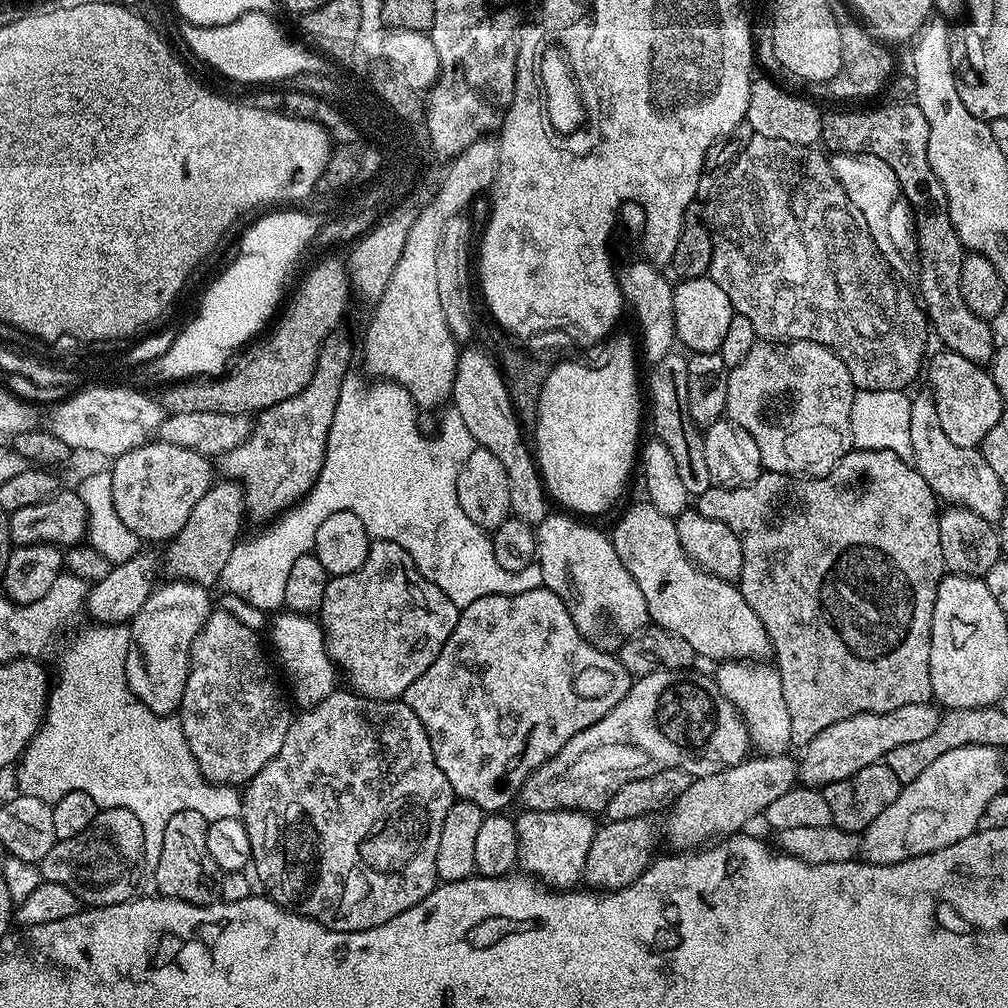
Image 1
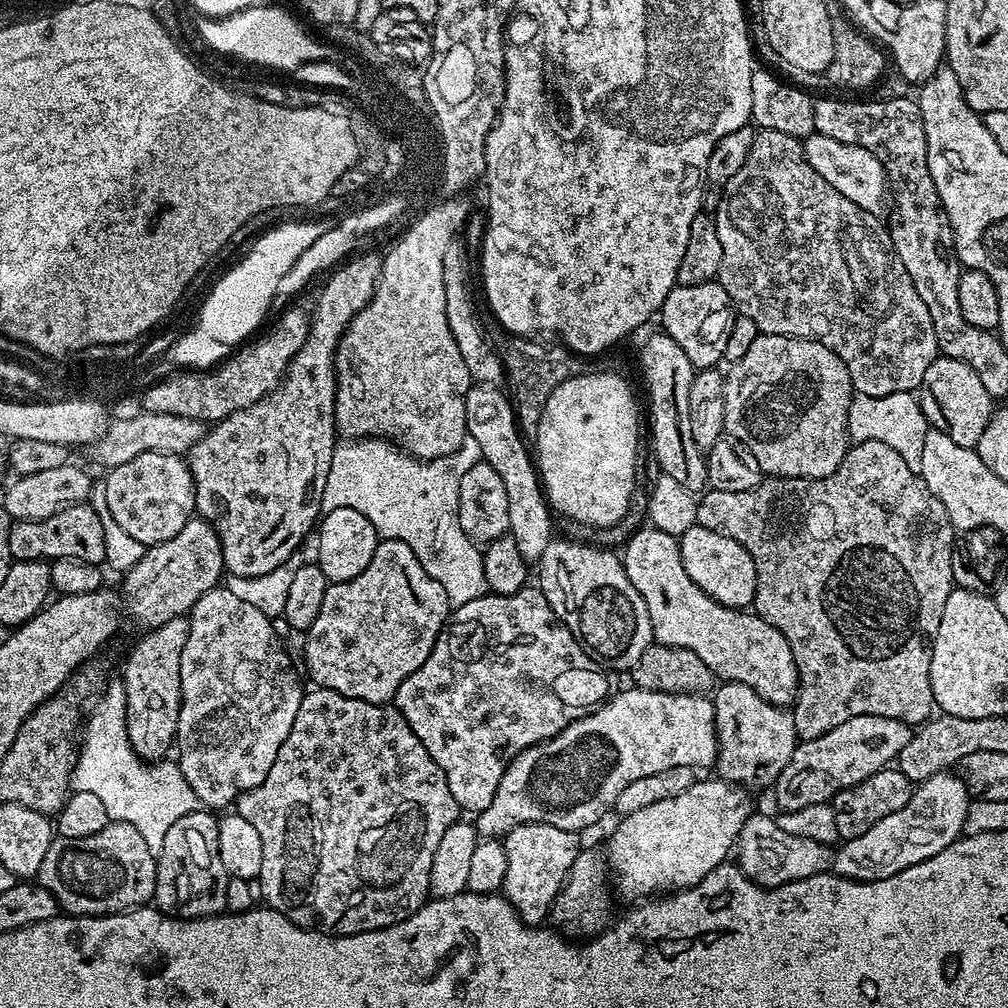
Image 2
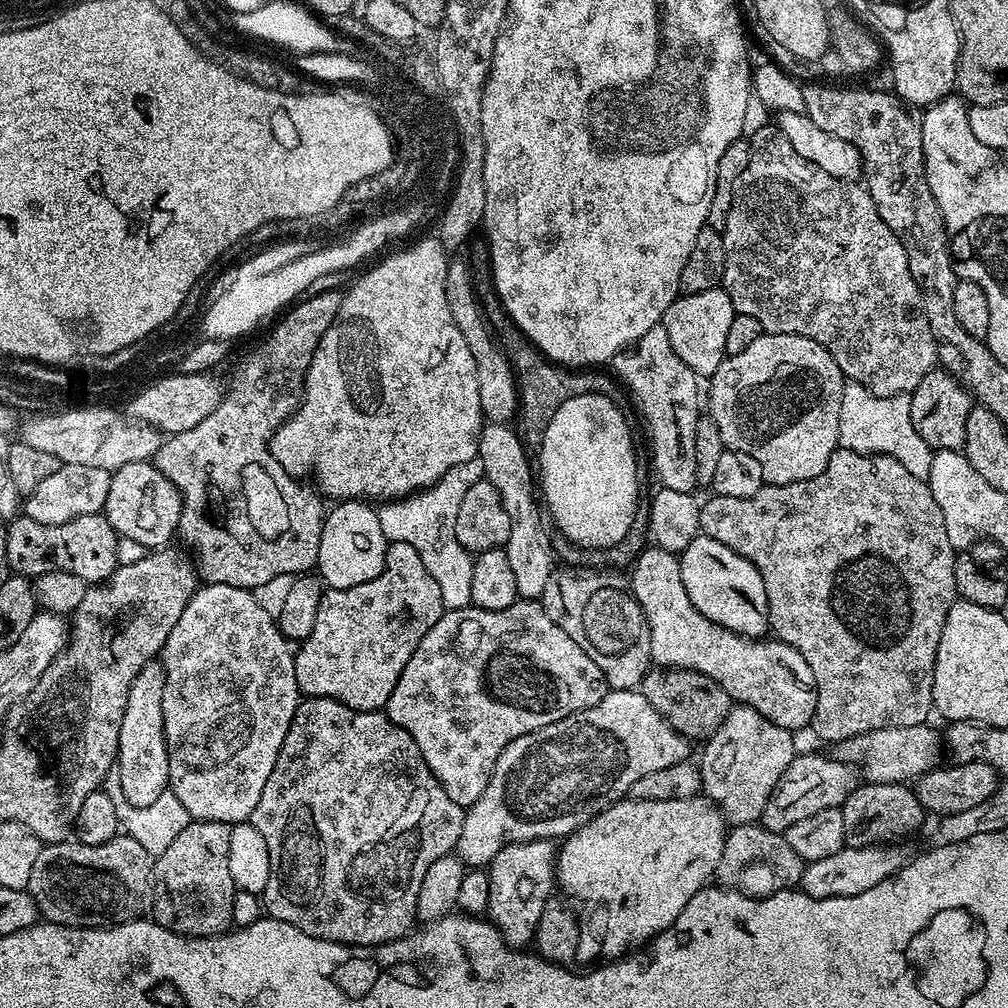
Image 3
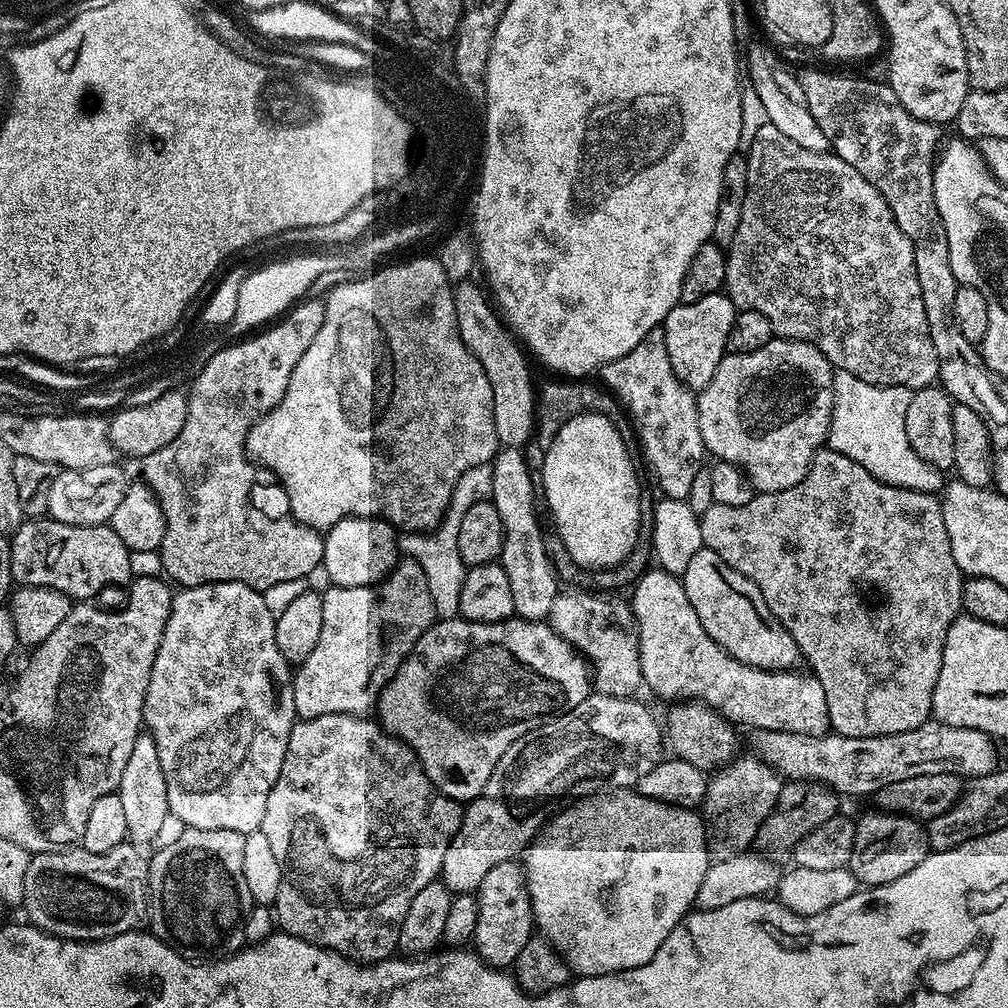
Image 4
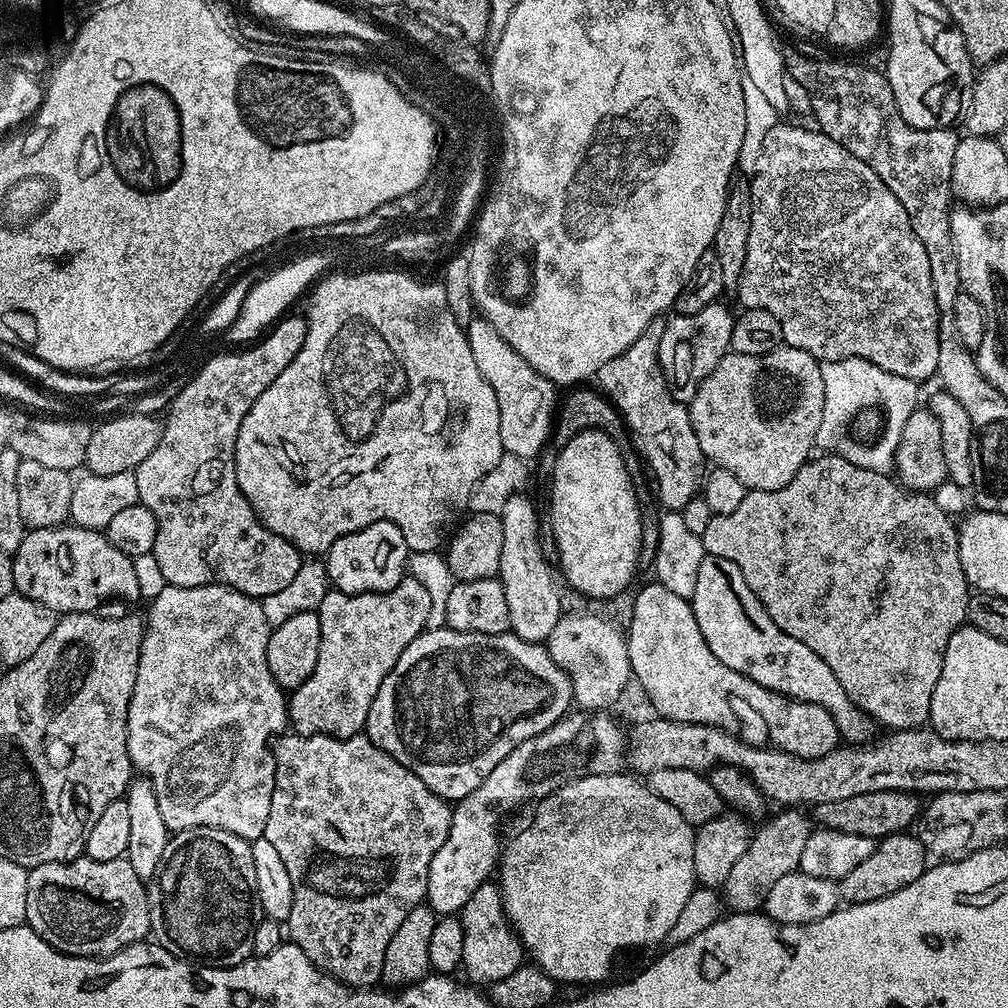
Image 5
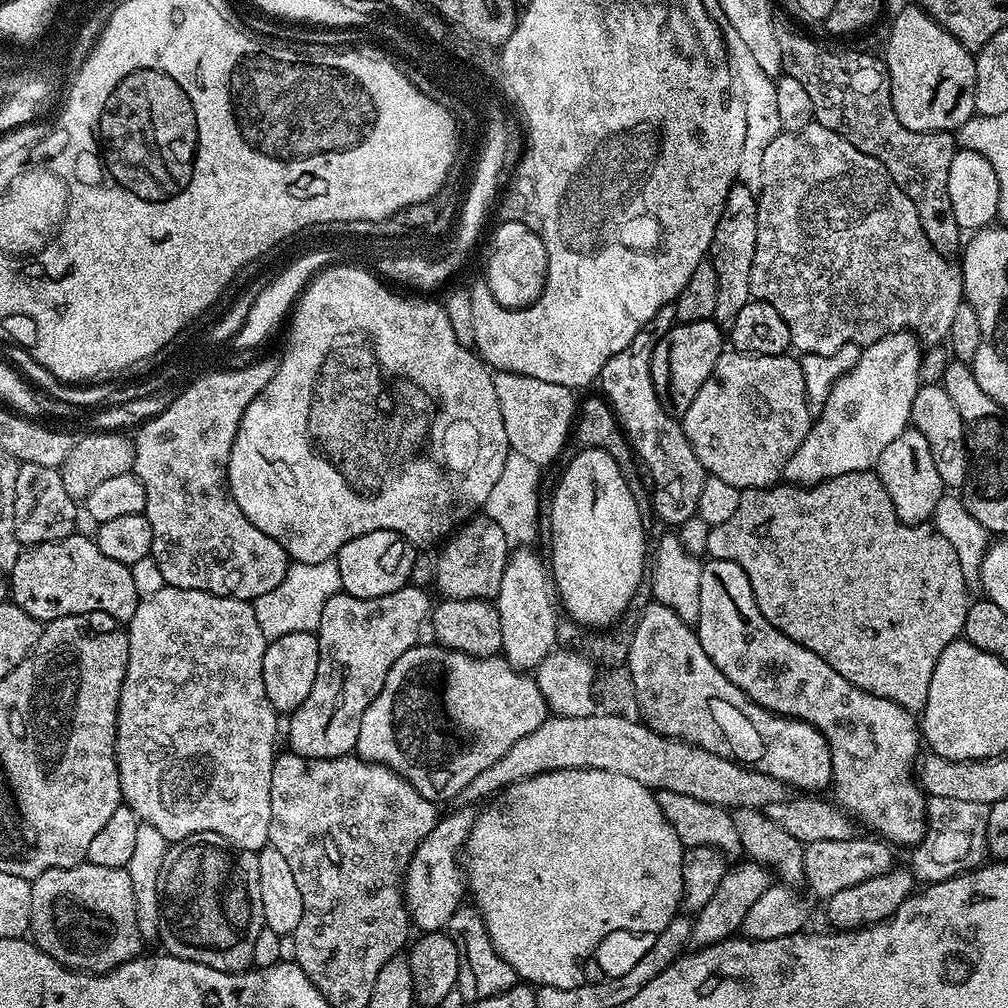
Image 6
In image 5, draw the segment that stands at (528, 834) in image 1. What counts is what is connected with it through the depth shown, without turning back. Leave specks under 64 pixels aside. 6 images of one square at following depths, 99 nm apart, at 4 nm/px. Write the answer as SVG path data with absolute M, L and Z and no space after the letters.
M495 883L478 886L470 902L462 906L458 915L462 922L462 972L469 976L467 979L473 985L490 986L494 982L502 982L502 978L514 974L514 970L518 970L525 963L524 946L516 937L512 925L508 923L500 890Z

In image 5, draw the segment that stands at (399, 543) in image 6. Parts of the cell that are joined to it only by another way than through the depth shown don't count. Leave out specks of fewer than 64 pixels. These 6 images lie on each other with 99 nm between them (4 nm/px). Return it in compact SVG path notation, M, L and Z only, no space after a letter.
M374 522L362 530L338 538L338 542L334 542L334 546L328 548L328 579L335 591L351 596L363 592L389 592L404 579L409 555L406 538L402 530L394 526L394 522Z

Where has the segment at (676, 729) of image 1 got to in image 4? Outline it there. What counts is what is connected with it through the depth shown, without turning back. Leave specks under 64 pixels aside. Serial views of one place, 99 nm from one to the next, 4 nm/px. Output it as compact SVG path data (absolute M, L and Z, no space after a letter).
M593 691L582 702L578 702L578 706L574 706L574 710L570 710L561 716L555 716L550 722L546 722L542 726L538 726L534 730L530 730L522 738L518 738L510 746L510 750L506 750L506 754L502 754L502 758L498 758L498 766L494 766L494 774L490 774L490 782L486 782L484 792L471 801L464 808L464 817L458 826L458 830L454 834L454 838L450 842L450 846L446 850L446 858L442 862L442 870L440 876L442 882L453 894L472 894L479 888L482 878L486 878L486 874L490 870L494 870L494 866L498 866L498 862L506 862L507 860L516 860L523 853L524 849L535 840L536 835L540 833L540 829L560 811L562 802L567 801L568 795L573 792L573 797L583 798L585 796L595 796L599 793L609 790L628 790L631 789L639 780L642 774L646 774L646 770L654 770L654 766L660 763L662 753L660 753L660 744L662 748L662 728L652 717L652 712L644 704L639 704L639 699L629 698L626 696L607 696L598 691Z

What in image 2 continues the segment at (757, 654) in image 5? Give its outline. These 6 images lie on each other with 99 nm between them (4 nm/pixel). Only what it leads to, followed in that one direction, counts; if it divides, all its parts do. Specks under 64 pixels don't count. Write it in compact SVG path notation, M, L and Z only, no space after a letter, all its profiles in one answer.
M694 527L683 532L680 537L680 557L682 566L686 566L686 574L694 578L694 582L710 598L714 598L722 606L747 609L756 599L756 571L754 558L734 538L726 538L726 534L718 534L714 530Z

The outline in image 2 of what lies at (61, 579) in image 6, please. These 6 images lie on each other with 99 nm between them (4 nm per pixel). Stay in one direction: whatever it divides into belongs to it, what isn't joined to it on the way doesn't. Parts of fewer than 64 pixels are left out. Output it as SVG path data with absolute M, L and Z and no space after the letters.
M91 503L75 504L50 518L18 520L10 526L10 554L13 561L42 560L51 562L70 558L91 564L104 564L106 540L102 534L102 518Z

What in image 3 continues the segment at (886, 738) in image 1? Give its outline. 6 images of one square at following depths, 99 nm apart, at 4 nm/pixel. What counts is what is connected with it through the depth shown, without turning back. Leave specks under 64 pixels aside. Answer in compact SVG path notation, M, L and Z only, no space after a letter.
M808 752L805 756L804 753L797 754L792 759L784 779L770 794L766 810L762 810L760 815L759 823L766 830L782 834L787 828L794 826L794 822L802 822L802 818L810 818L810 814L818 814L818 810L839 808L844 803L856 787L858 776L853 765L832 756L815 756Z

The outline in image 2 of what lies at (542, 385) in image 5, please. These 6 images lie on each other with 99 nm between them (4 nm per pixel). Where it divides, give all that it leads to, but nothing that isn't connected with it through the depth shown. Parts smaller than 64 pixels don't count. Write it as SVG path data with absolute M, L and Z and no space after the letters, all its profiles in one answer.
M454 242L446 248L443 259L443 285L446 295L446 316L454 334L454 342L458 343L462 362L472 375L473 381L478 384L496 384L501 379L502 369L500 358L495 347L492 348L484 337L480 320L476 314L474 298L470 292L470 252L463 243Z

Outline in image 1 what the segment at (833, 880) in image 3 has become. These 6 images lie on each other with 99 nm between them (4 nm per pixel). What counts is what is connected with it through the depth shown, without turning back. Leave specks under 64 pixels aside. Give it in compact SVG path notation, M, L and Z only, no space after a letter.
M958 746L958 750L949 750L942 754L942 758L934 758L933 764L926 766L914 782L903 785L886 810L870 822L870 826L863 832L860 841L860 851L863 859L870 864L897 864L906 862L906 858L918 858L922 854L930 854L934 850L942 850L942 846L954 846L962 842L970 834L980 828L982 810L999 792L1005 791L1004 764L1000 761L1001 749L990 746Z

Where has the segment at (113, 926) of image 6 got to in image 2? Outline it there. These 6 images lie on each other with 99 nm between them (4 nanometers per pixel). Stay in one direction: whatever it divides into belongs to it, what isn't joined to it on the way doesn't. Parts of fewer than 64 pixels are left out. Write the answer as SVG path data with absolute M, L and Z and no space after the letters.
M109 822L98 834L90 834L90 838L66 838L61 836L53 839L50 850L46 850L46 858L42 858L38 883L46 890L50 890L50 894L54 894L57 905L70 916L112 916L116 912L131 912L133 908L145 907L155 897L156 856L150 850L150 846L146 846L146 838L142 838L142 834L138 834L138 830L134 830L134 826L130 826L126 822Z

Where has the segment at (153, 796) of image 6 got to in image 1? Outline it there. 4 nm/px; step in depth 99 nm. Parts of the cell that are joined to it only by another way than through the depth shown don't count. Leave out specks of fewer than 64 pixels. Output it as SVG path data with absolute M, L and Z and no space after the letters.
M214 610L190 650L186 690L178 715L194 762L214 784L247 785L282 750L286 730L290 730L294 719L294 712L288 709L289 697L286 692L284 697L264 657L264 648L256 644L252 632L249 625L238 622L228 612Z

